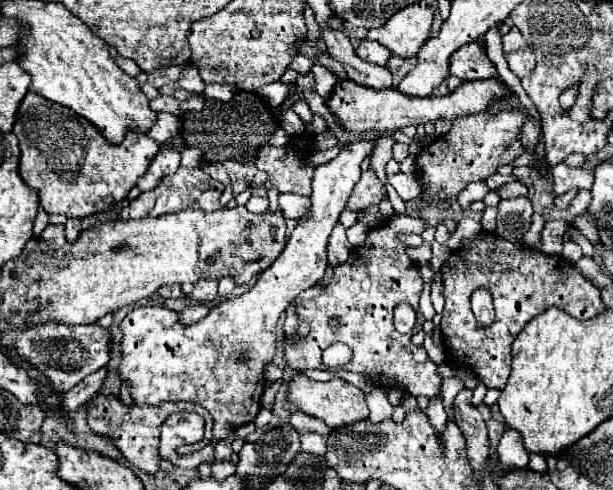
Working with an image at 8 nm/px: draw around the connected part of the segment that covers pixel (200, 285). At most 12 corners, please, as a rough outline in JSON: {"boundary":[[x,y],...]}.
{"boundary":[[198,280],[188,298],[210,304],[218,294],[218,280]]}

